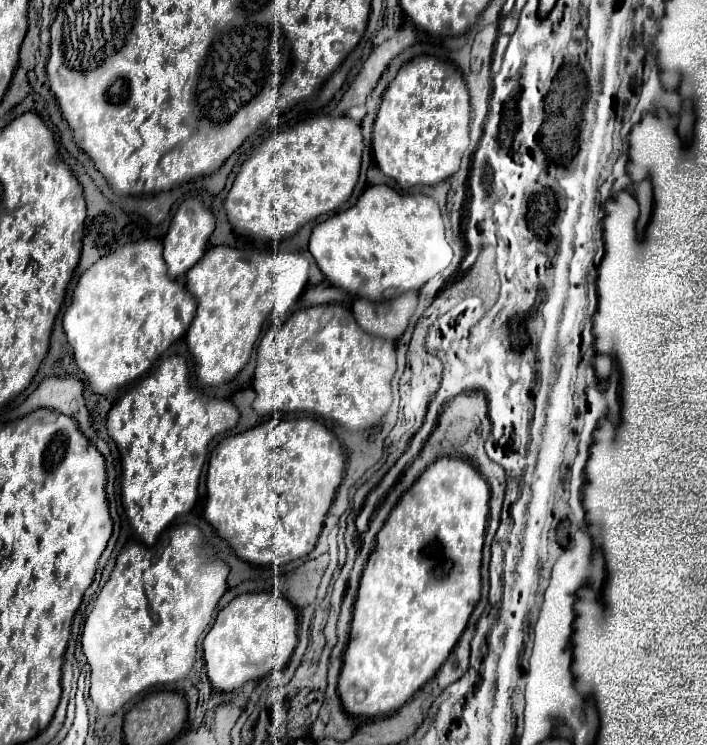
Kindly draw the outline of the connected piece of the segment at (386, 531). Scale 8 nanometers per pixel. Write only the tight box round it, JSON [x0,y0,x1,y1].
[338,457,488,719]

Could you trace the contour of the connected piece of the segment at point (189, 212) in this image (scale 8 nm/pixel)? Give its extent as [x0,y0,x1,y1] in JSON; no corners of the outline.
[164,199,214,279]

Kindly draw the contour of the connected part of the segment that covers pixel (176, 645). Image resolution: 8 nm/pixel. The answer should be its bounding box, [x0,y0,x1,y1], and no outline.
[82,525,228,715]

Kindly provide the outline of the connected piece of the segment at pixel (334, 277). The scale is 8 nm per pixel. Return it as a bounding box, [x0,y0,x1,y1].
[308,185,452,301]

